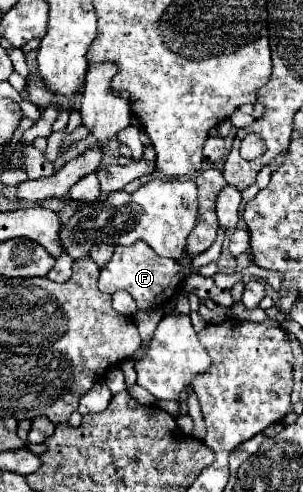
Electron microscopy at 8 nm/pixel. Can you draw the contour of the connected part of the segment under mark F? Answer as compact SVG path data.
M137 241L133 243L133 247L123 247L123 245L115 247L109 263L101 269L99 291L113 295L115 291L123 289L137 301L137 307L141 311L149 311L157 309L167 299L173 299L175 293L179 293L181 289L181 281L183 281L183 267L179 263L155 255L155 251L147 247L147 243Z

